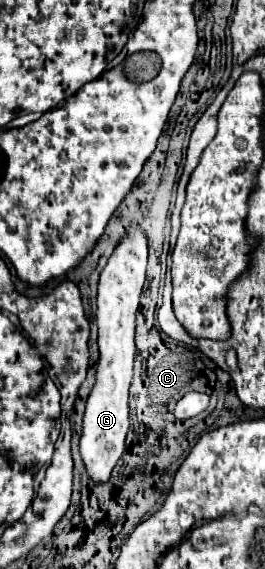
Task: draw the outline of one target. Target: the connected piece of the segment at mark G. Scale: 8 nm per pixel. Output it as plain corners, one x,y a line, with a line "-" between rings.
131,228
119,240
107,266
101,272
97,294
97,326
99,326
99,366
97,384
87,398
87,410
83,418
81,456
87,474
93,482
107,482
113,466
125,450
125,436
129,430
129,406
127,390
133,378
135,358
135,312
139,308
139,294
145,282
147,266
147,234
143,228

